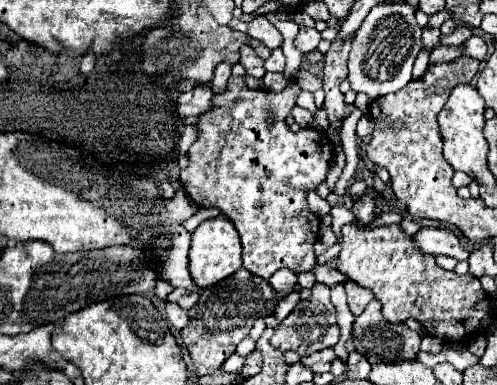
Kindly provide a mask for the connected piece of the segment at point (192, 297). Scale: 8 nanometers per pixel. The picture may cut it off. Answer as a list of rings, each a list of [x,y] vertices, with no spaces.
[[[176,288],[176,290],[168,296],[170,302],[180,304],[184,310],[190,310],[190,308],[196,304],[198,298],[200,298],[200,290],[196,290],[196,292],[188,292],[188,290],[180,290],[180,288]]]

